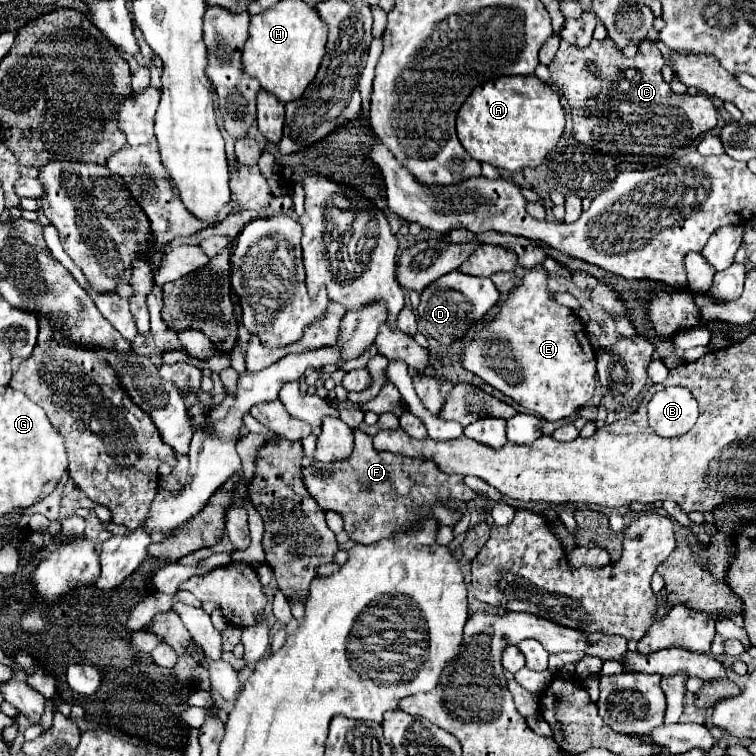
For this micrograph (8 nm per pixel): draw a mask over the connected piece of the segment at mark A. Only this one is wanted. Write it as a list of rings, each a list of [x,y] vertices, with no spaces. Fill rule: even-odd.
[[[502,76],[482,84],[468,96],[458,112],[456,130],[464,150],[468,150],[468,154],[478,162],[488,162],[496,168],[504,168],[510,172],[524,170],[526,166],[536,168],[544,162],[544,158],[558,144],[564,132],[564,108],[556,90],[540,82],[536,76]]]

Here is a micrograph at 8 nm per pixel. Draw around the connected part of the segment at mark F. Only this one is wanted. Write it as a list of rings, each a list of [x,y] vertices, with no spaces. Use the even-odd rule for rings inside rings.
[[[354,430],[354,452],[346,462],[338,462],[338,464],[322,464],[318,462],[316,466],[308,466],[302,470],[304,476],[304,486],[308,488],[308,492],[316,498],[318,506],[322,510],[334,510],[342,516],[344,520],[344,530],[348,532],[348,536],[360,544],[372,544],[378,542],[382,538],[392,538],[398,532],[404,530],[414,530],[420,528],[420,524],[424,524],[424,520],[432,520],[432,506],[434,504],[442,504],[444,508],[452,510],[458,516],[464,516],[464,510],[456,510],[450,508],[450,500],[458,500],[458,502],[466,502],[470,504],[480,516],[490,512],[490,500],[486,496],[476,494],[474,490],[470,490],[460,476],[456,474],[444,474],[442,470],[438,470],[438,466],[432,460],[426,458],[408,458],[402,454],[392,454],[392,452],[378,452],[372,446],[372,438],[360,430]]]

